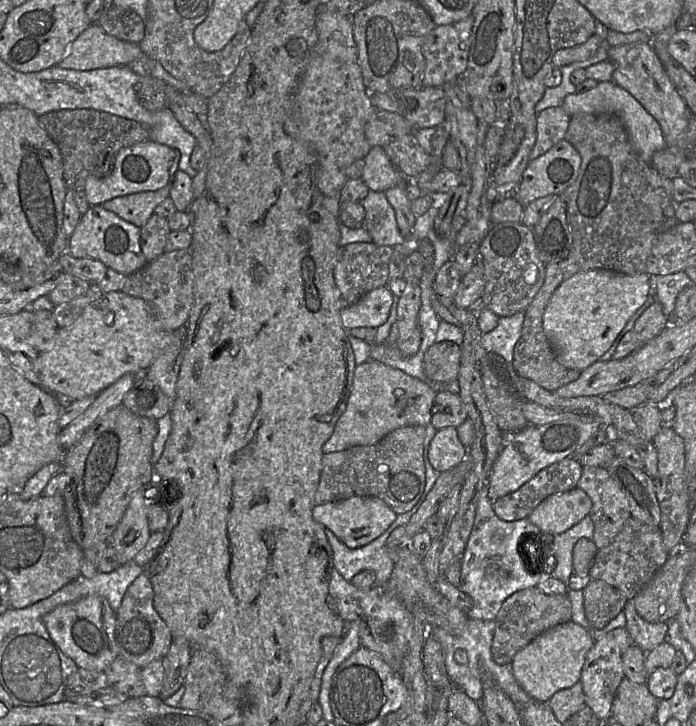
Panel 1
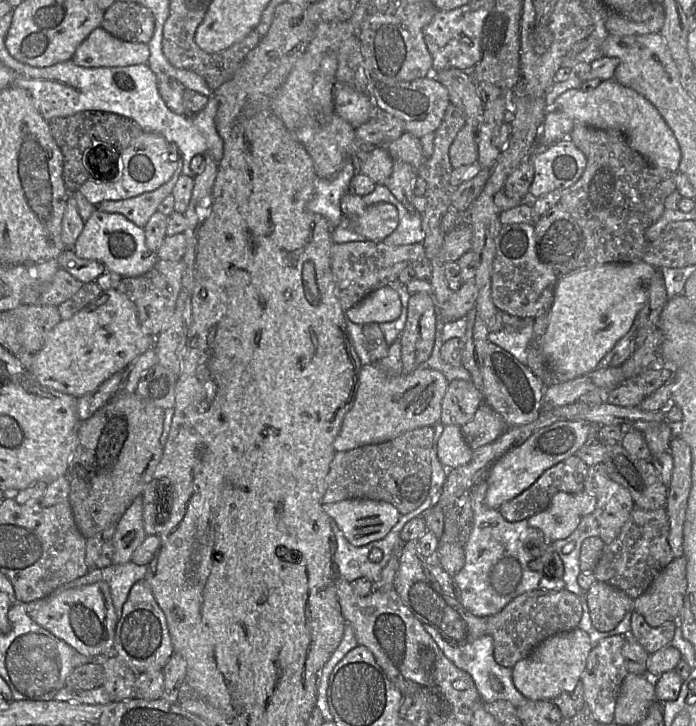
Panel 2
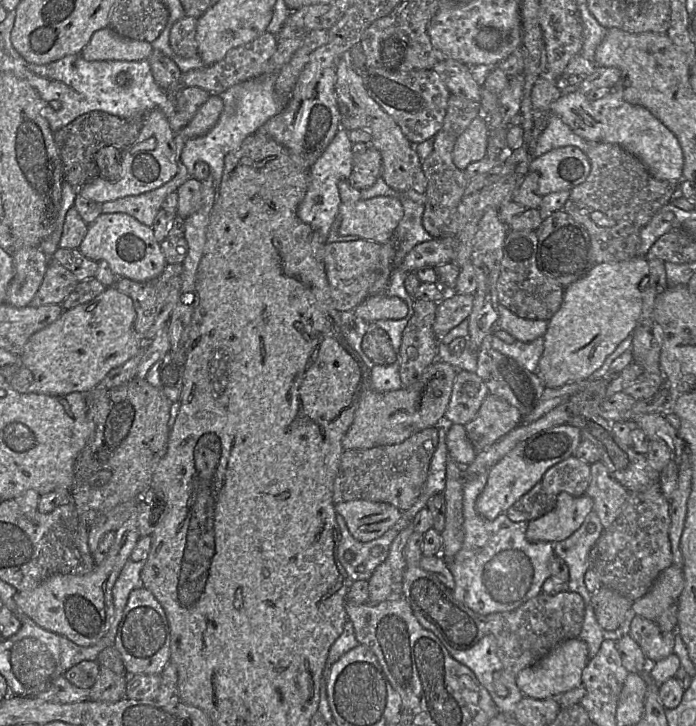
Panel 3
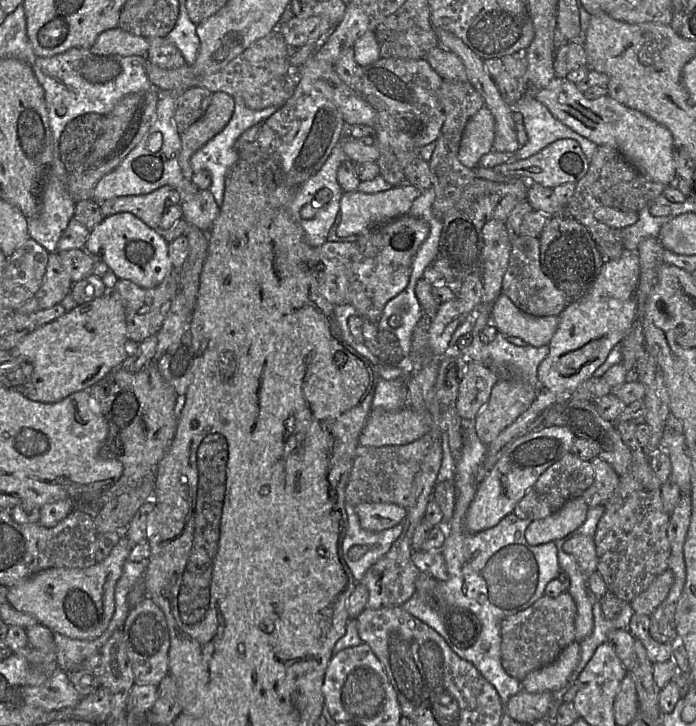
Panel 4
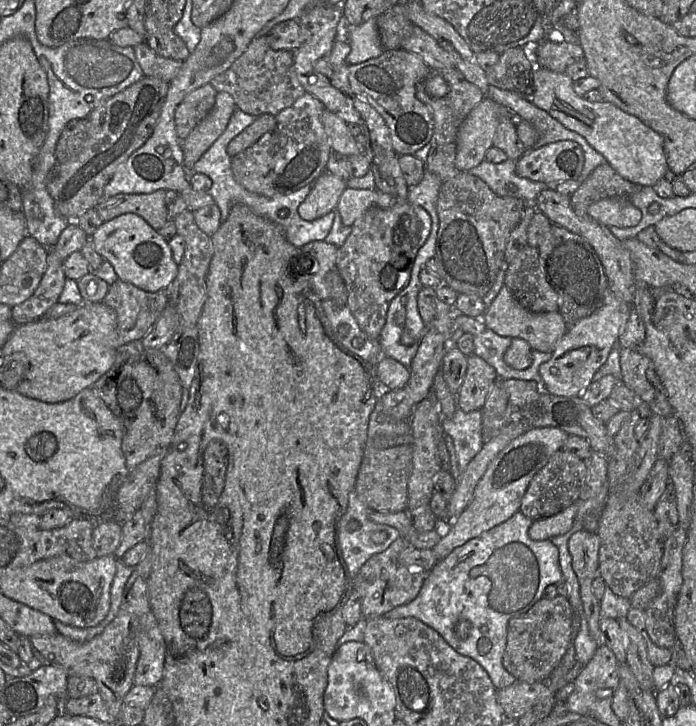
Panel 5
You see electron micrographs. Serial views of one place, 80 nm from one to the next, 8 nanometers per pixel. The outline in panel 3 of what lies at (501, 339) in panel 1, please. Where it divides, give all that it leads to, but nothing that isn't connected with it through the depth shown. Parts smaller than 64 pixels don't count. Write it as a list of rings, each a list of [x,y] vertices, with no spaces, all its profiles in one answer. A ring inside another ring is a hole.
[[[494,336],[491,345],[496,351],[514,359],[528,371],[537,374],[539,361],[544,351],[543,343],[544,337],[528,343],[517,340],[513,344],[507,344]]]

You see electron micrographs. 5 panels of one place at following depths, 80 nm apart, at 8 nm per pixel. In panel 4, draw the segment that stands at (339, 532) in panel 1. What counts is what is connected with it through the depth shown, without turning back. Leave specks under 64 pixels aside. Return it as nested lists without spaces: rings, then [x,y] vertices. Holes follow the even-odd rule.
[[[360,503],[355,506],[363,529],[380,532],[403,523],[406,509],[394,503]]]

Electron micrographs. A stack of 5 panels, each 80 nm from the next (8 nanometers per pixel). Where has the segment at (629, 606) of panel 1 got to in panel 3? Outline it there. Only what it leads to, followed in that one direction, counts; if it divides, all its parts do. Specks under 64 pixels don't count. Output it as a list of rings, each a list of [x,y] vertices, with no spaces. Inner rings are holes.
[[[635,615],[630,626],[630,636],[640,645],[649,663],[674,653],[676,634],[662,632],[654,621],[640,615]]]

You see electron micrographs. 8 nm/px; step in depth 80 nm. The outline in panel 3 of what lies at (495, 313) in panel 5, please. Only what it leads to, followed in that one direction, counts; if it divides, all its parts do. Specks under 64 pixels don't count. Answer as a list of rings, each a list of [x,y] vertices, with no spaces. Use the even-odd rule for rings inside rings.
[[[501,304],[498,314],[498,327],[521,342],[528,343],[544,337],[548,328],[548,321],[520,318]]]

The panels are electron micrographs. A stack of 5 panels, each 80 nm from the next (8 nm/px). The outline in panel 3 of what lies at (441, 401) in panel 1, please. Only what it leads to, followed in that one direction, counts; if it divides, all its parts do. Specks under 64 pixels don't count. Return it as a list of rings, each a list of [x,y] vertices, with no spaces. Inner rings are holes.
[[[459,371],[445,411],[445,423],[465,426],[471,422],[488,394],[487,386],[475,372]]]

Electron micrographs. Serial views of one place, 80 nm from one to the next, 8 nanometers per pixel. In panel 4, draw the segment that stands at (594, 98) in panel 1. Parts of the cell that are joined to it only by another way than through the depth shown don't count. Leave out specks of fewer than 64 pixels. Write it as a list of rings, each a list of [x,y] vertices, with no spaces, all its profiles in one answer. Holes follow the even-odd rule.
[[[554,77],[549,85],[534,94],[551,114],[574,132],[597,146],[617,150],[624,159],[651,181],[669,185],[676,178],[674,140],[670,131],[642,112],[629,108],[608,94],[587,100],[576,84]]]

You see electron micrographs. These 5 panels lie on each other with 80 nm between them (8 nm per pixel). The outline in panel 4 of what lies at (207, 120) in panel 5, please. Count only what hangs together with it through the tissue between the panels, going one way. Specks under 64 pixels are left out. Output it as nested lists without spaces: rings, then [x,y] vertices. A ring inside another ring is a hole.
[[[222,91],[214,92],[203,116],[180,134],[181,150],[178,160],[185,178],[191,179],[193,175],[190,165],[192,155],[225,128],[234,107],[233,96]]]

